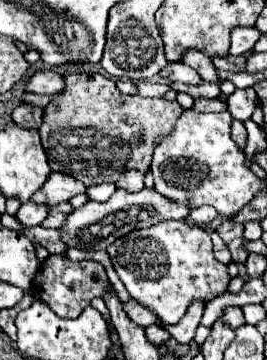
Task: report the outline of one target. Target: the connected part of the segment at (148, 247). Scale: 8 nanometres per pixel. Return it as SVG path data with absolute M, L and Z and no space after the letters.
M165 220L145 230L133 230L117 238L107 248L107 254L131 298L149 308L165 324L177 324L193 300L221 296L231 280L227 266L213 256L209 234L185 220Z

